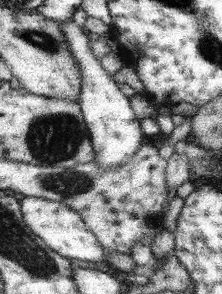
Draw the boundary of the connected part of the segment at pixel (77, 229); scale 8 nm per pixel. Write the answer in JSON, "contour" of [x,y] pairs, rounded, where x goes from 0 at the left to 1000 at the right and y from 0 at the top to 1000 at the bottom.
{"contour":[[[108,670],[90,684],[122,772],[180,803],[212,830],[275,871],[324,884],[459,891],[482,881],[477,850],[450,830],[441,803],[387,769],[360,721],[315,707],[306,694],[158,670]]]}

